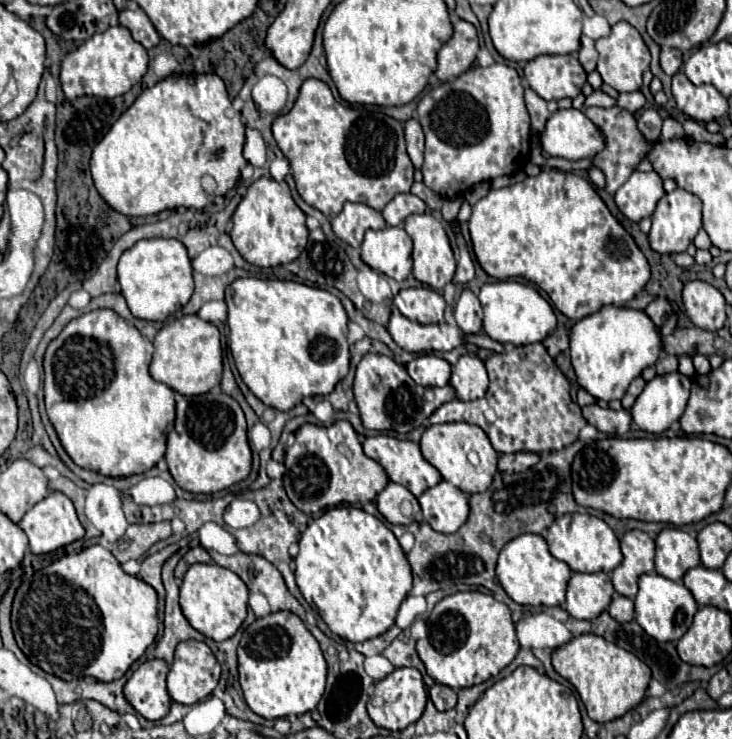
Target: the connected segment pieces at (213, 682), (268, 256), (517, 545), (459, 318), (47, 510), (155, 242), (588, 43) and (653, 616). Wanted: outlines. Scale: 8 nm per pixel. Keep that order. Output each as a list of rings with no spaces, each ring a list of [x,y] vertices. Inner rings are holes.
[[[183,641],[177,645],[175,661],[167,677],[167,689],[173,701],[195,705],[211,695],[217,687],[221,665],[213,651],[199,641]]]
[[[271,177],[257,179],[237,205],[231,217],[231,241],[241,257],[257,267],[277,267],[295,261],[307,245],[307,225],[305,213],[297,207],[291,197],[289,185],[285,181],[275,181]]]
[[[523,533],[517,539],[509,541],[499,553],[497,577],[507,595],[519,605],[561,605],[565,601],[565,589],[571,573],[573,571],[567,563],[555,559],[549,553],[547,541],[541,535]]]
[[[463,289],[457,299],[455,321],[465,335],[477,335],[483,331],[483,311],[477,295],[473,295],[469,289]]]
[[[59,491],[49,493],[49,497],[45,497],[33,509],[29,509],[25,513],[25,517],[21,519],[19,527],[29,537],[29,547],[31,547],[31,551],[35,555],[51,553],[51,551],[55,551],[59,547],[65,547],[65,545],[69,545],[69,543],[73,543],[73,541],[77,541],[77,539],[81,539],[85,535],[85,529],[77,519],[77,513],[75,513],[75,507],[73,507],[71,499],[65,497]]]
[[[143,239],[127,249],[117,265],[121,293],[131,313],[145,321],[165,321],[193,295],[193,267],[187,249],[177,239]]]
[[[581,37],[581,43],[583,43],[583,47],[581,47],[581,51],[579,51],[579,63],[583,65],[583,69],[587,71],[587,73],[591,73],[591,71],[595,71],[595,67],[597,67],[597,49],[595,49],[595,43],[593,43],[593,39],[589,39],[589,37]]]
[[[645,573],[639,579],[639,593],[635,597],[635,619],[647,635],[657,641],[679,641],[693,623],[697,601],[681,581],[671,581],[657,573]]]

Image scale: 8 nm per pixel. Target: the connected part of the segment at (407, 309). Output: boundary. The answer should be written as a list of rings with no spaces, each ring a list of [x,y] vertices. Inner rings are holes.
[[[429,287],[401,289],[395,295],[393,303],[407,319],[417,321],[417,323],[439,323],[439,321],[443,321],[443,313],[447,307],[443,295],[429,289]]]

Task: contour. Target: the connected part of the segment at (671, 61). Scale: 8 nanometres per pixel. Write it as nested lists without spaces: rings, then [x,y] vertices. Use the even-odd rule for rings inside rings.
[[[667,47],[661,49],[661,69],[667,75],[675,75],[679,71],[681,63],[683,63],[683,55],[679,49],[667,49]]]

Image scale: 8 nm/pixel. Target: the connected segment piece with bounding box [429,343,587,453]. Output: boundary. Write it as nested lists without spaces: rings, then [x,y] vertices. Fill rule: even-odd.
[[[541,343],[517,347],[505,355],[493,353],[485,359],[488,366],[490,382],[483,399],[461,403],[457,399],[441,405],[431,417],[431,423],[471,423],[479,425],[489,437],[491,445],[499,453],[543,453],[543,451],[559,451],[573,441],[577,441],[579,431],[585,427],[585,419],[581,415],[581,407],[571,401],[571,387],[563,371],[555,365],[553,357]],[[495,409],[497,419],[489,423],[485,419],[485,411]]]

